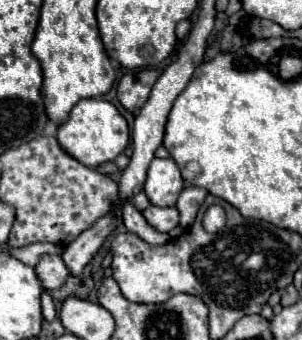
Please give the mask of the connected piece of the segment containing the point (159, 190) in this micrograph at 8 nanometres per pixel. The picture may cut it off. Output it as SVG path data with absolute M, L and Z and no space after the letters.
M154 159L148 169L148 177L144 183L144 193L152 205L158 207L174 207L176 199L184 187L178 165L166 159Z

